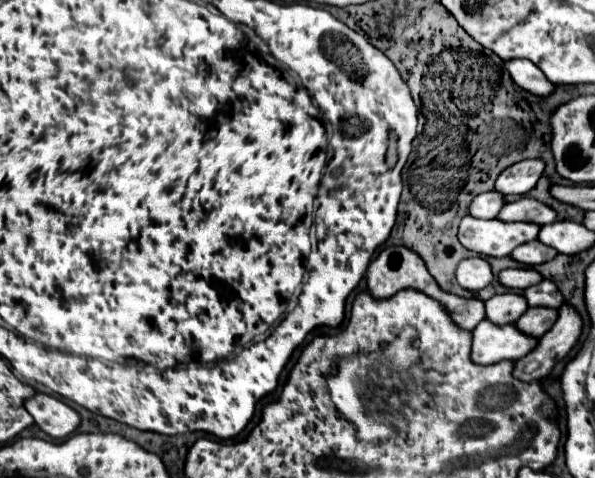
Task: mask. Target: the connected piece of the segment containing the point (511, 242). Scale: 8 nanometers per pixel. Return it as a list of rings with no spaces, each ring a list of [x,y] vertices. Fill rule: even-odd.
[[[466,215],[458,227],[458,241],[480,257],[506,257],[518,245],[534,241],[538,231],[540,225],[534,223],[502,223]]]

